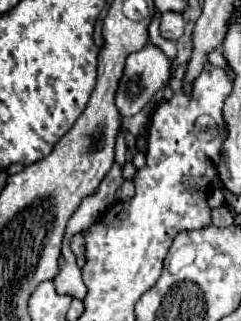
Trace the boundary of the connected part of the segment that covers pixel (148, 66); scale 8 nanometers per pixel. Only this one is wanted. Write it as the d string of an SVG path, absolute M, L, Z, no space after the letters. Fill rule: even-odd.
M153 44L131 54L117 90L117 108L129 118L135 116L157 90L165 88L171 78L171 60Z

